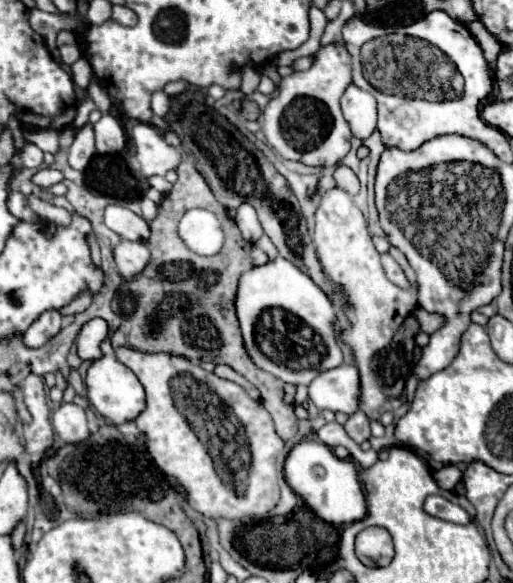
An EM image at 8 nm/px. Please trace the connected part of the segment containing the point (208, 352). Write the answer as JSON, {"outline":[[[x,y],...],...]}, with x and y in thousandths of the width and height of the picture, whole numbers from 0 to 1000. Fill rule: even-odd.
{"outline":[[[366,269],[347,290],[347,310],[339,324],[320,334],[316,348],[308,352],[308,372],[288,379],[292,386],[292,431],[296,448],[265,475],[265,482],[246,482],[230,503],[226,516],[218,516],[218,530],[238,544],[234,561],[214,578],[218,595],[257,595],[269,602],[324,602],[335,609],[355,609],[370,619],[413,619],[437,623],[476,643],[487,657],[495,657],[507,671],[511,695],[526,705],[538,743],[561,756],[581,739],[581,719],[573,712],[573,674],[577,664],[499,633],[483,609],[476,605],[472,575],[460,551],[456,513],[460,513],[460,489],[464,475],[495,458],[491,444],[491,417],[480,413],[460,393],[456,379],[437,369],[433,348],[417,338],[413,324],[405,321],[394,297],[382,290],[382,276]],[[366,358],[405,358],[413,362],[437,393],[441,417],[425,437],[394,441],[370,431],[359,413],[347,407],[347,383]],[[288,516],[288,520],[285,520]]]}

